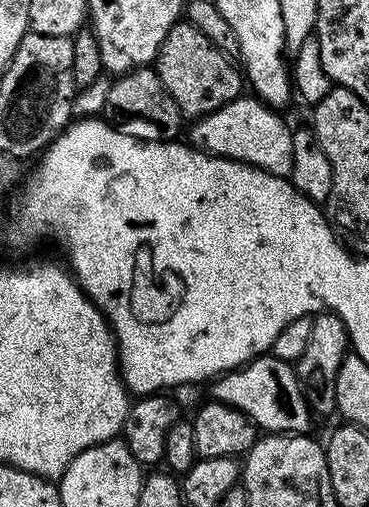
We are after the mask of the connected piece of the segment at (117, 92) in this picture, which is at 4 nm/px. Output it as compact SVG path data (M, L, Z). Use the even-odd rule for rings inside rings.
M152 66L137 67L126 71L110 82L107 101L105 102L112 122L127 135L146 141L173 141L178 138L183 124L181 110L175 105L171 93L163 89L163 81L159 81L156 70Z

